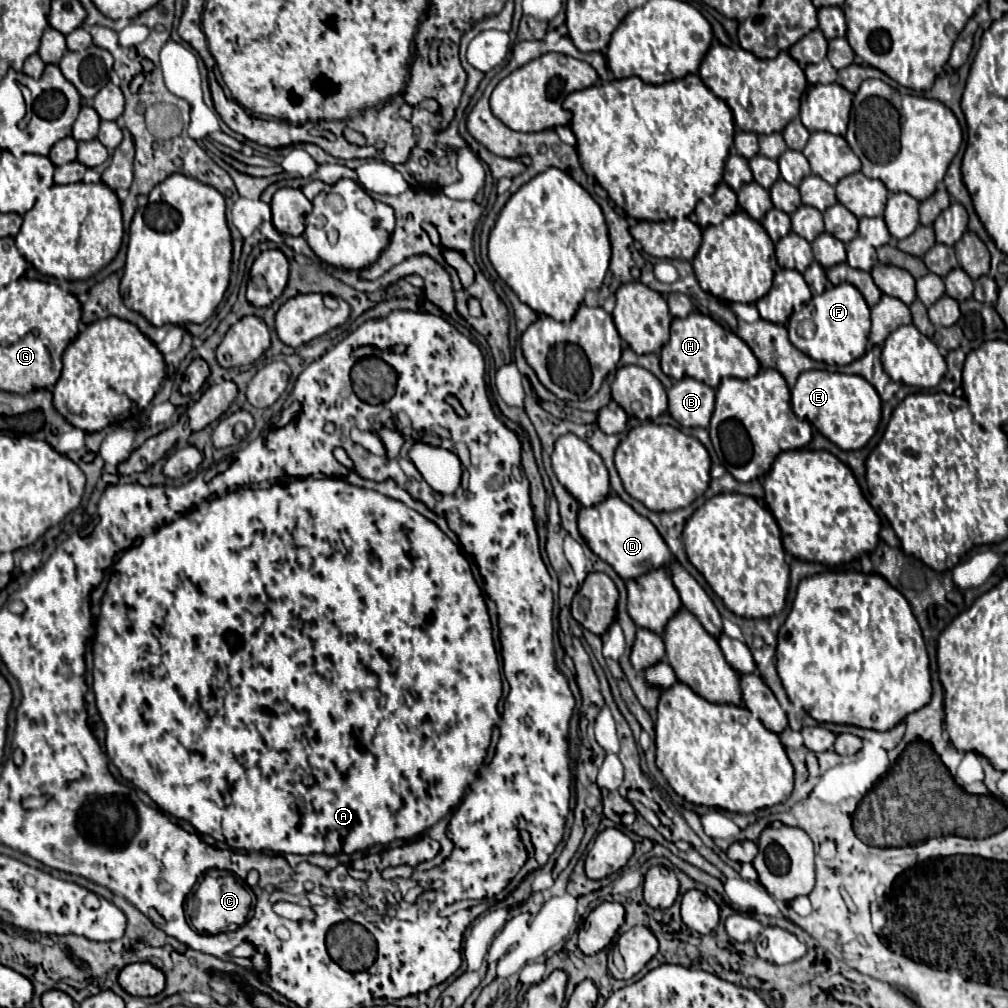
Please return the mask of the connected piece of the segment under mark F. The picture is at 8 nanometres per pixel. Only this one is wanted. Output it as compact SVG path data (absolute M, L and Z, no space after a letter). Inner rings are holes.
M840 283L838 287L830 287L822 295L812 297L808 305L796 311L788 321L788 333L790 333L792 345L804 351L814 361L824 361L828 365L848 365L860 359L866 351L868 333L870 333L870 309L864 297L860 295L860 291L856 291L856 287L852 287L850 283ZM804 319L814 321L816 325L812 339L804 339L796 333L798 323Z

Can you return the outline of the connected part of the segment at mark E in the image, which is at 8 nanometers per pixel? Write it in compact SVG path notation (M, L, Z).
M804 371L792 389L792 411L814 425L824 437L844 451L862 449L876 433L882 417L882 401L876 389L858 375Z

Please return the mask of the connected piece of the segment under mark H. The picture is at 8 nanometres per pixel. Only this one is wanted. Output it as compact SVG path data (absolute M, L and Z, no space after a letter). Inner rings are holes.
M692 311L686 319L674 319L670 326L670 341L662 347L660 353L662 371L672 379L692 377L696 381L706 383L708 387L716 389L722 377L736 377L736 379L750 379L760 371L760 363L750 351L750 347L732 331L724 329L712 317Z

